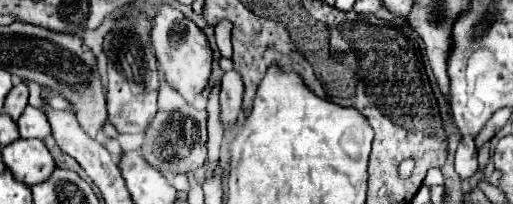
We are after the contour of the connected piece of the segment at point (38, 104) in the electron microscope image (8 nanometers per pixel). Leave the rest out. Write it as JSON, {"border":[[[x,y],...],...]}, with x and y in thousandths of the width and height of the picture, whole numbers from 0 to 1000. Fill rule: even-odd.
{"border":[[[45,397],[57,436],[57,480],[55,505],[68,525],[84,539],[84,500],[80,490],[80,426],[68,402],[62,397]]]}

